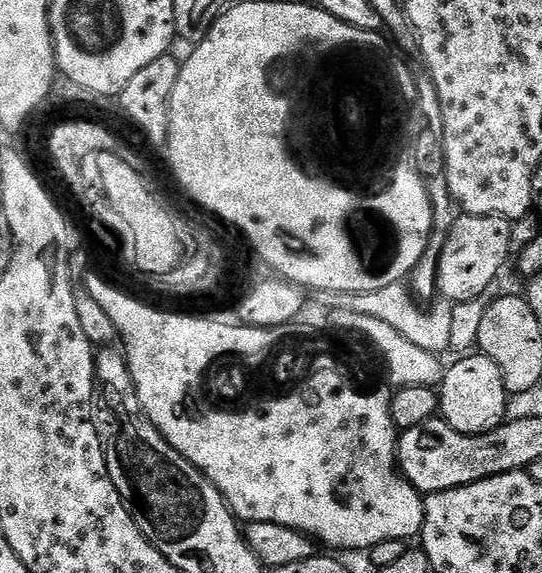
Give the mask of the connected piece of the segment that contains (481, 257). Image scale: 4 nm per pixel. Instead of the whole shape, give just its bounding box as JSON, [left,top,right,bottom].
[437,214,509,304]

